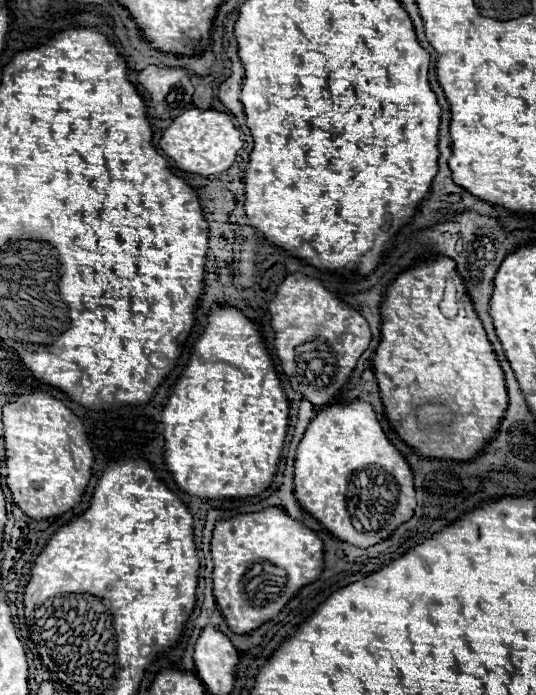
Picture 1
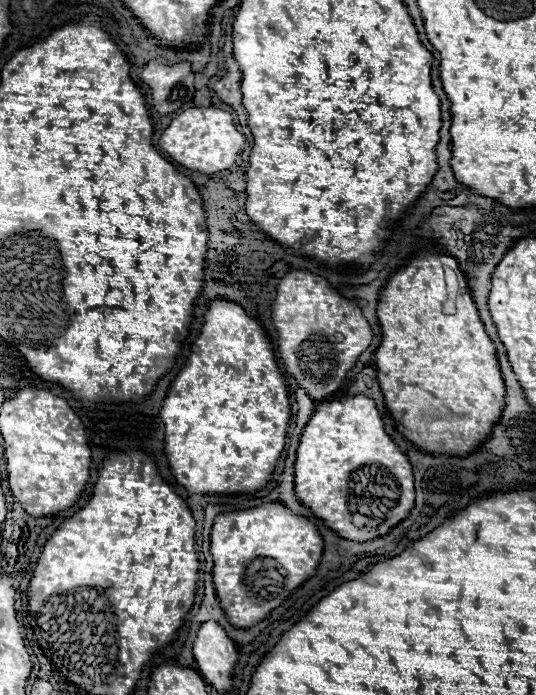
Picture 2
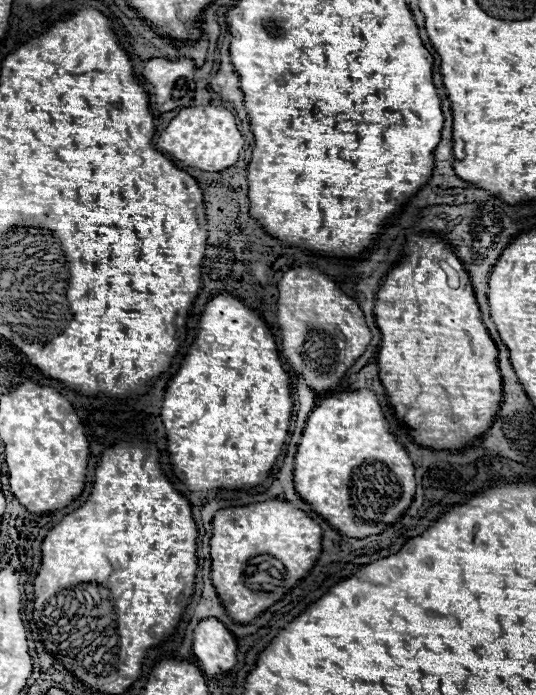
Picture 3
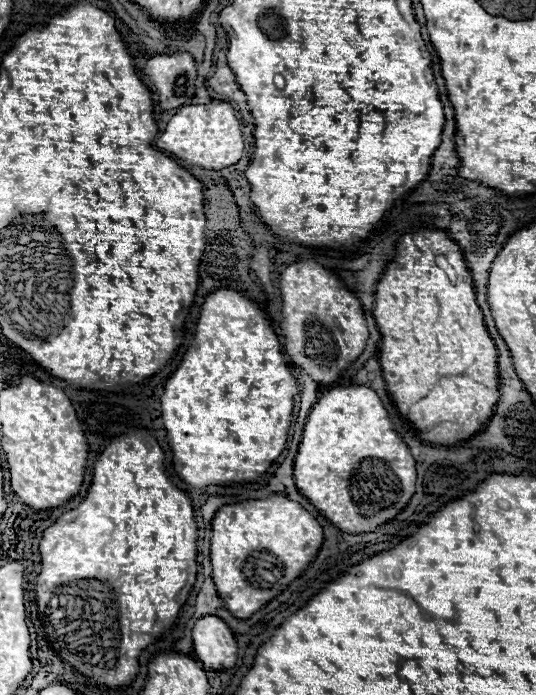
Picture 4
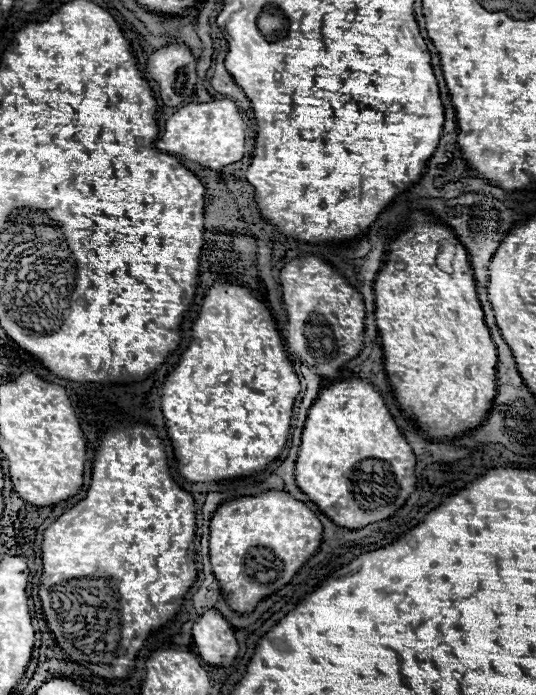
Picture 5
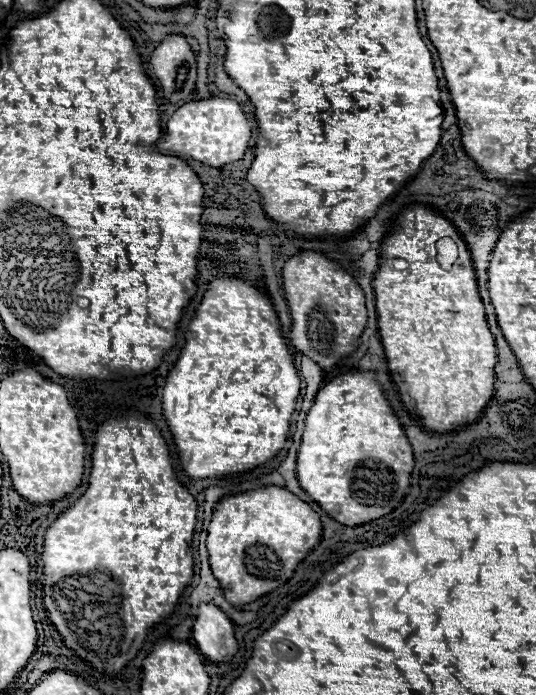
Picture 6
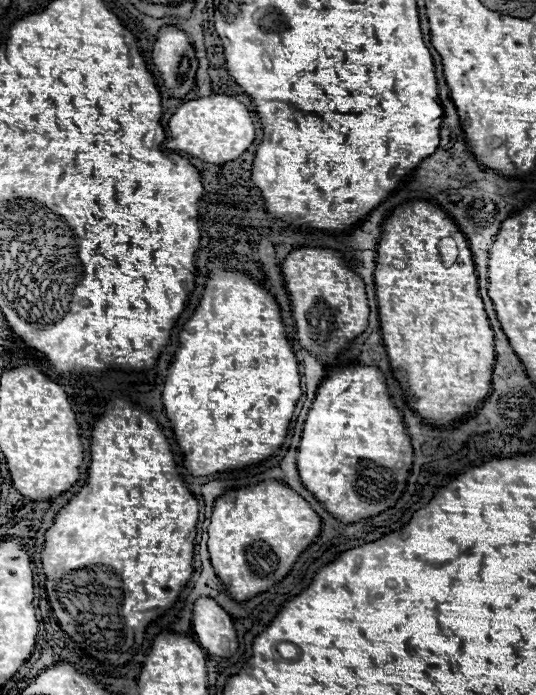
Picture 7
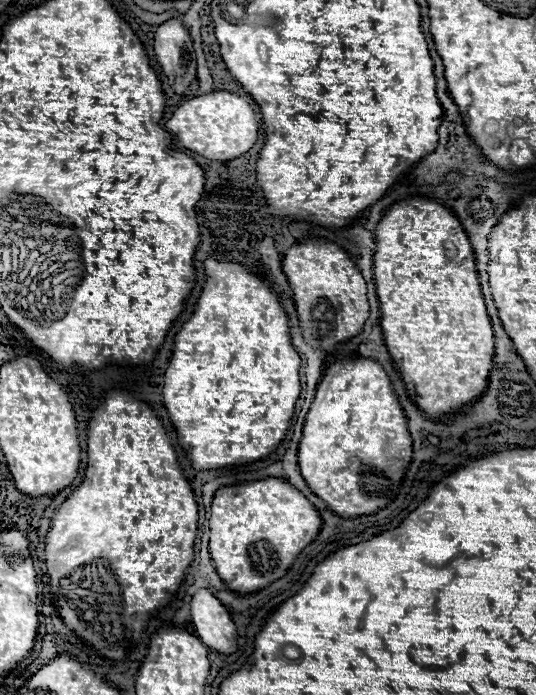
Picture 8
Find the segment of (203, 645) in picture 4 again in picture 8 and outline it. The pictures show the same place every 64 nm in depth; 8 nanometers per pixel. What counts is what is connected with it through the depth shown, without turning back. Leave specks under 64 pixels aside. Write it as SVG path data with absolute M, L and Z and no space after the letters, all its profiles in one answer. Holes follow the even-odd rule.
M208 588L192 596L192 628L210 650L222 654L236 650L236 626L230 612Z

